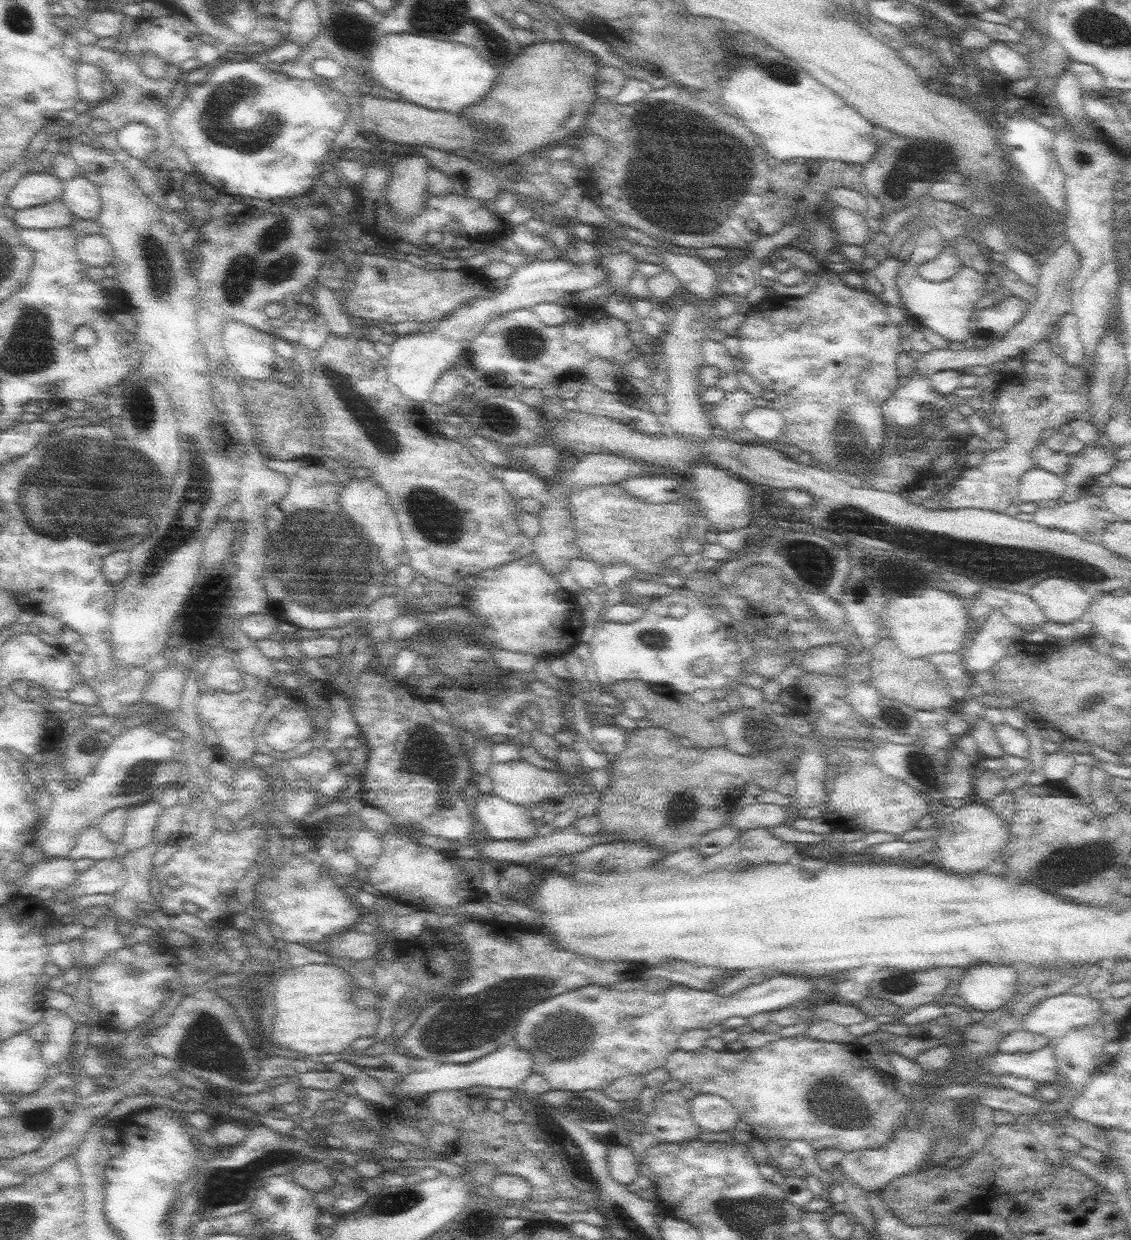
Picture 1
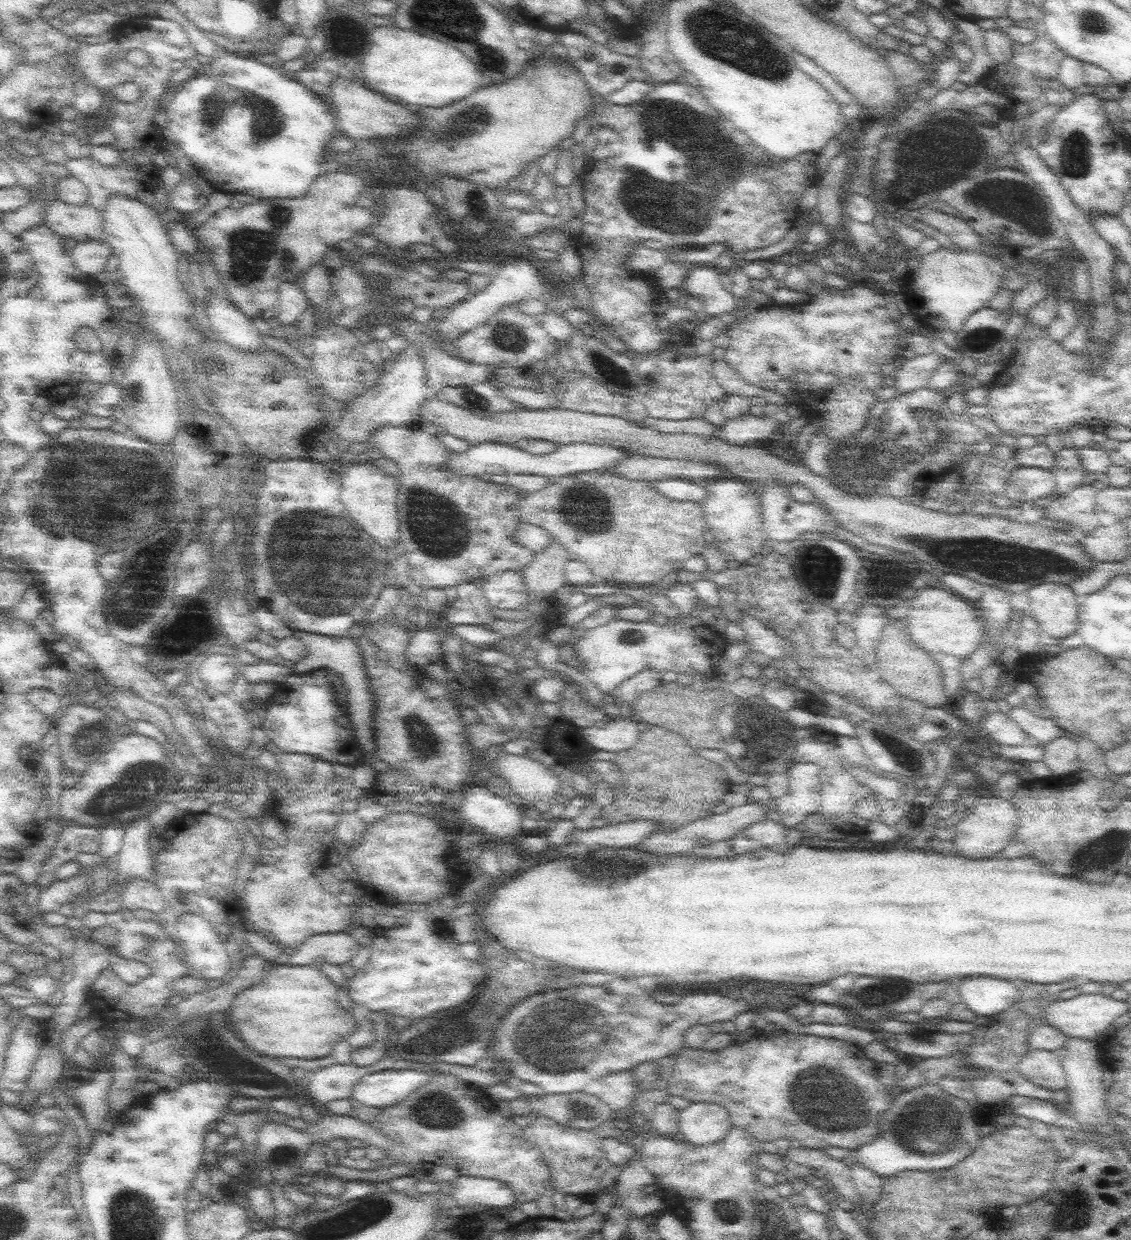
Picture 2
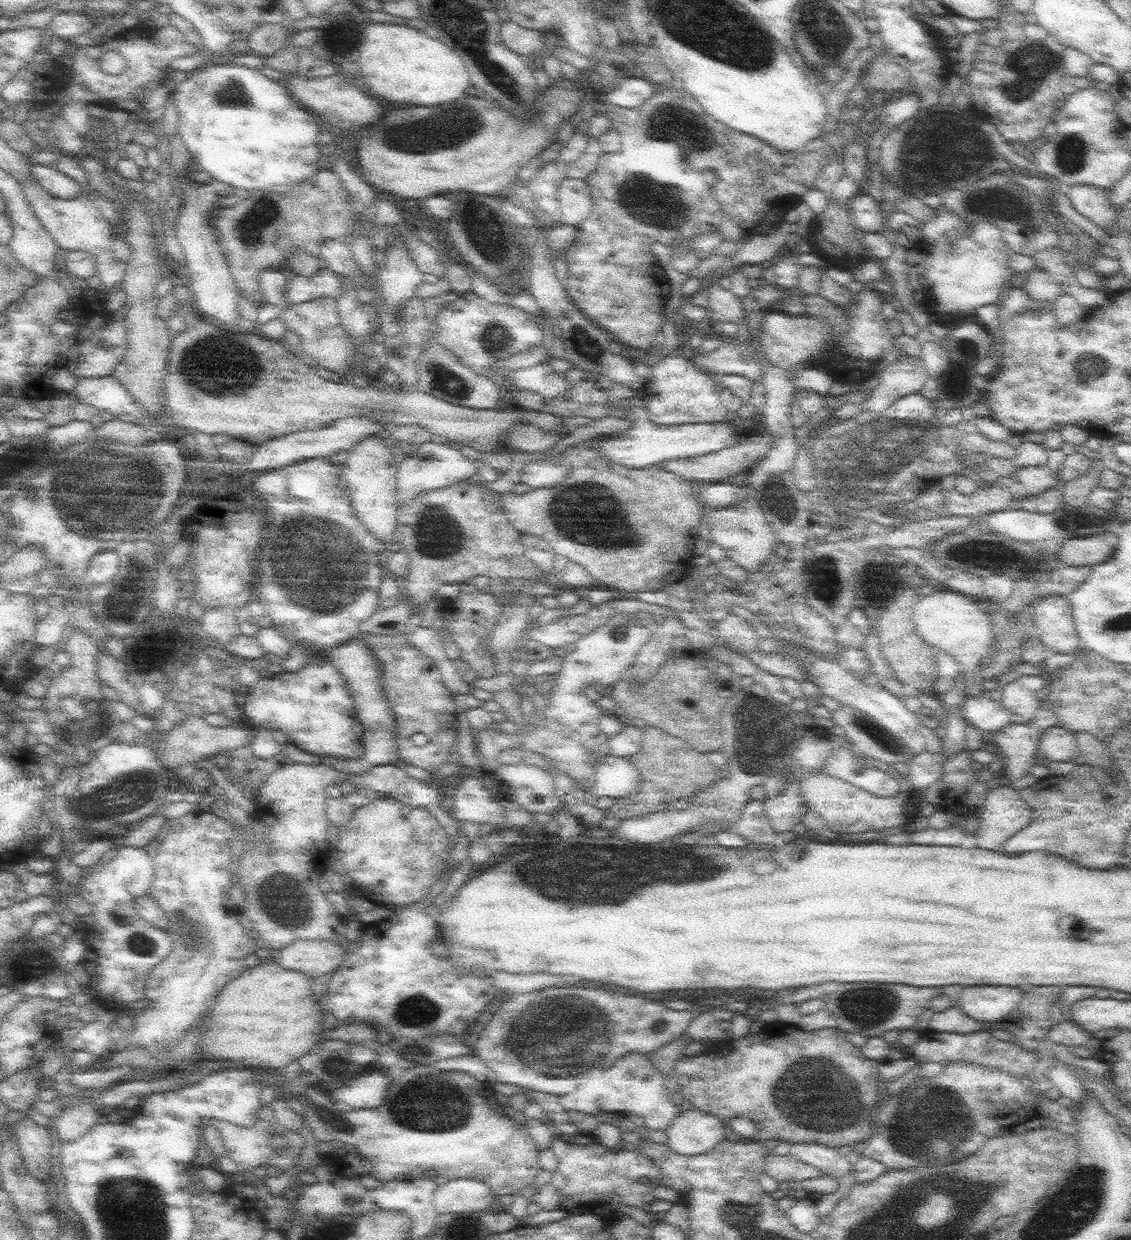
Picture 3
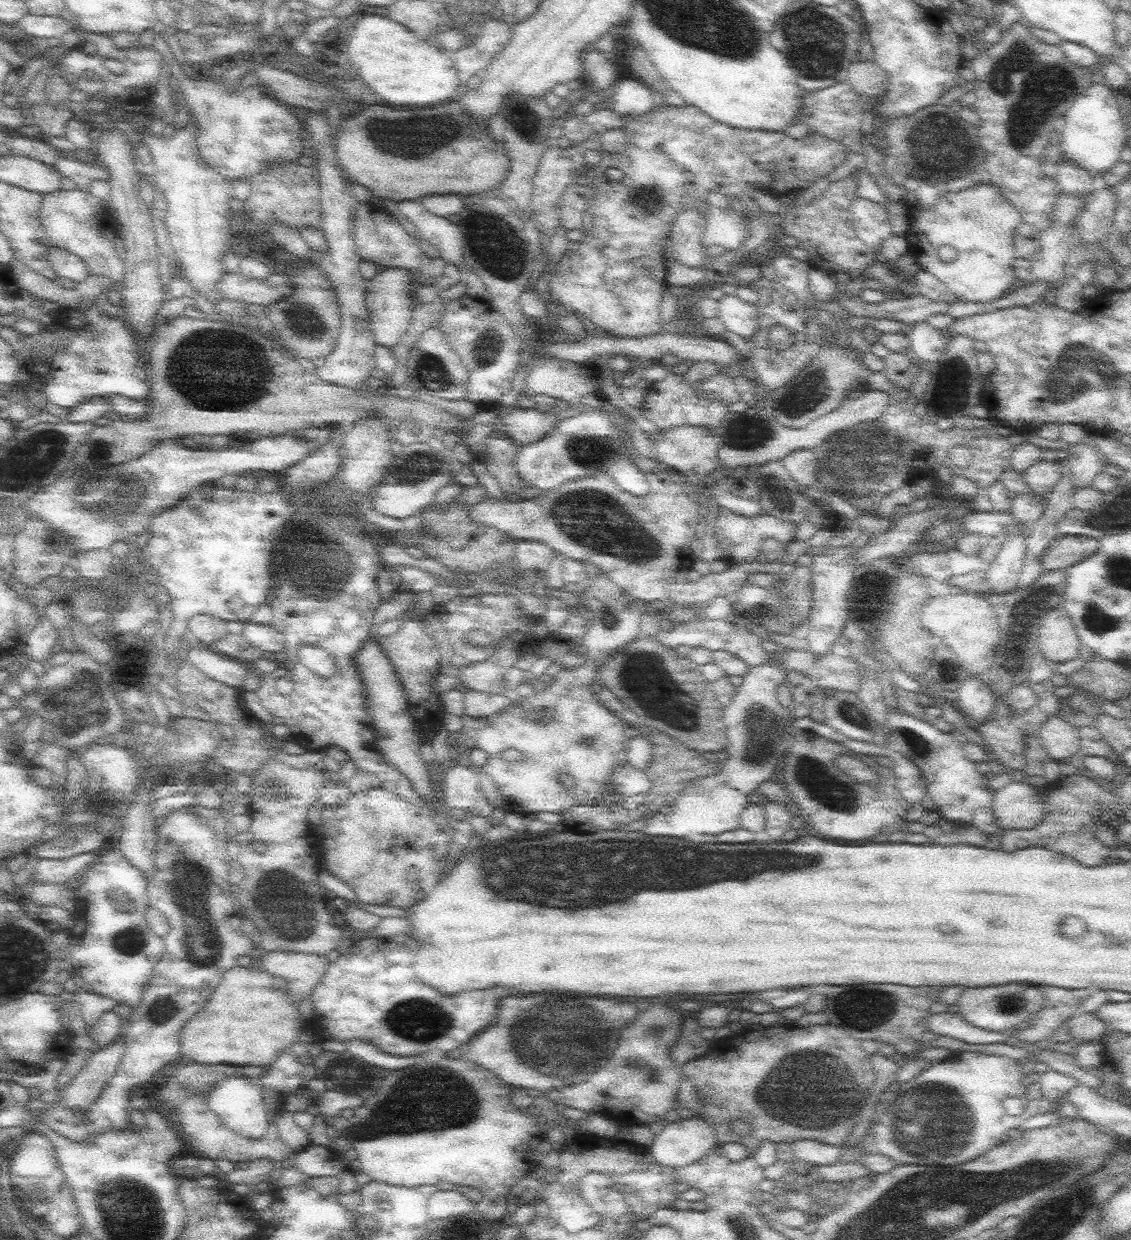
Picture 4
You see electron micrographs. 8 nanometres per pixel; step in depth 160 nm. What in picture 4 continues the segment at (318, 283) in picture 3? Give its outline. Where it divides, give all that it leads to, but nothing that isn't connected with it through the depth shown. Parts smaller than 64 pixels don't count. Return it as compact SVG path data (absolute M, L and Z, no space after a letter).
M274 270L266 280L254 280L243 274L226 273L219 282L225 299L244 299L248 304L270 306L293 293L290 275Z

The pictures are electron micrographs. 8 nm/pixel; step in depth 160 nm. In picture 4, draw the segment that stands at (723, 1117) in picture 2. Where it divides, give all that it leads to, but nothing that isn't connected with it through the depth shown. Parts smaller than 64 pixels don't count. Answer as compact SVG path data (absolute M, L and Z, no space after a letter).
M688 1118L664 1123L664 1130L656 1135L651 1153L664 1166L685 1167L704 1158L717 1145L716 1130L704 1118Z

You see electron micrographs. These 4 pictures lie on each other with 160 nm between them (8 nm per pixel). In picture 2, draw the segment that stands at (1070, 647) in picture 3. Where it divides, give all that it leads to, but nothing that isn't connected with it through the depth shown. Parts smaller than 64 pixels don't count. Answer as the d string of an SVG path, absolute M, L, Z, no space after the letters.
M1044 583L1029 590L1029 614L1056 640L1079 630L1079 601L1074 589L1066 584Z

